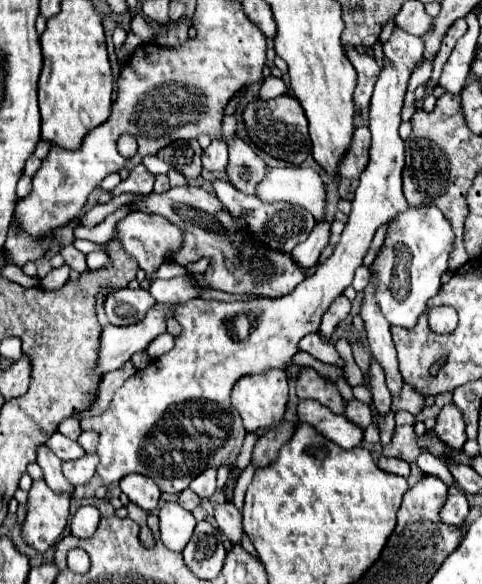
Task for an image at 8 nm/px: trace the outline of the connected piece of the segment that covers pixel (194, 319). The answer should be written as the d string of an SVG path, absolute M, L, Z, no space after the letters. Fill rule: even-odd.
M395 26L389 42L383 44L387 64L381 68L371 98L369 130L373 138L369 164L359 178L349 220L333 254L317 266L309 278L297 284L291 294L281 298L257 298L251 302L193 298L185 304L177 304L175 318L181 324L181 334L175 338L173 350L125 380L101 416L81 420L83 430L95 430L101 436L97 446L97 474L101 476L103 486L97 488L97 498L103 498L111 484L131 472L149 476L161 492L177 496L193 478L205 472L205 468L235 468L247 430L239 412L231 404L233 384L247 372L289 366L297 352L297 342L305 334L319 330L321 316L329 304L351 284L355 270L363 264L363 256L369 250L375 230L409 206L401 190L405 144L399 138L397 128L401 124L401 108L409 76L417 62L421 62L423 52L425 42L399 26ZM239 314L247 314L253 320L251 332L245 340L239 340L233 330L233 320Z

